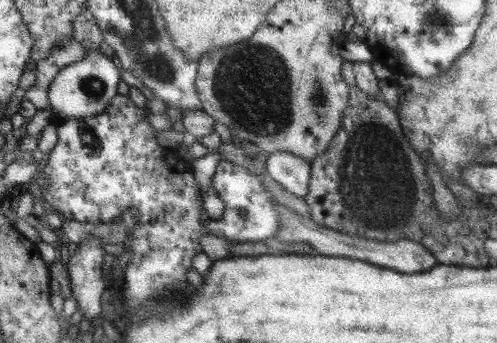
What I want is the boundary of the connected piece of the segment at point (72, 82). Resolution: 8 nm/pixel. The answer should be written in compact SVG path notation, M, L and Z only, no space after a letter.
M87 49L86 57L82 61L65 67L53 81L50 88L52 109L63 120L67 120L68 118L83 119L87 115L93 116L104 113L105 109L109 106L110 100L117 94L117 86L119 86L119 81L122 80L120 72L121 68L117 61L114 58L109 59L103 50Z

